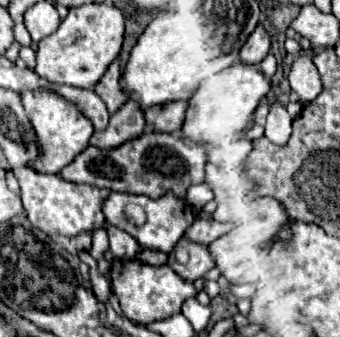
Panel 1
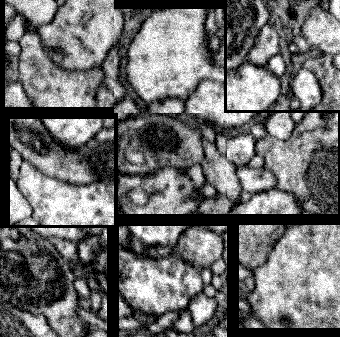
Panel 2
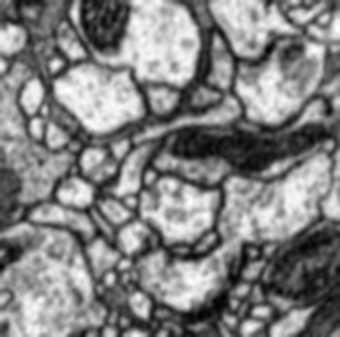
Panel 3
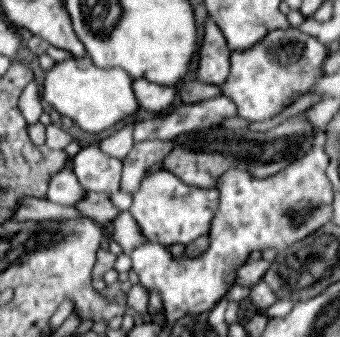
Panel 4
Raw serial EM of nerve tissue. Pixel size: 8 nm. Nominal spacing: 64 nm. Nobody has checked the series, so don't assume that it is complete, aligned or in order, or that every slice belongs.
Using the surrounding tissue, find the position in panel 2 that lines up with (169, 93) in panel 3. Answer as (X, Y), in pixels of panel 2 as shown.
(167, 101)

